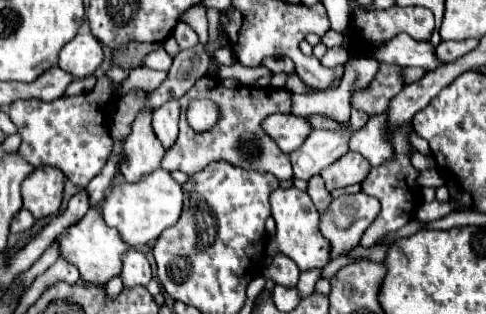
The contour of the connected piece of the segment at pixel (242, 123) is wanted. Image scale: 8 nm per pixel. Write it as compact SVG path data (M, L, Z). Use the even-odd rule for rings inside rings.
M202 76L182 98L180 98L180 136L176 144L164 154L162 168L180 170L186 174L194 174L204 170L210 162L230 162L232 166L242 166L244 170L258 170L274 174L278 180L292 178L290 158L278 150L278 144L262 130L262 122L274 112L290 112L292 110L292 94L284 88L256 88L256 86L236 86L226 88L218 80L210 76ZM192 98L210 98L220 106L222 118L214 126L214 130L206 134L194 134L186 124L186 106Z

